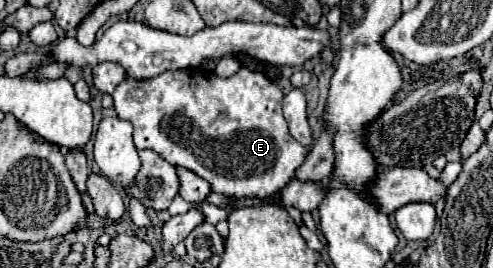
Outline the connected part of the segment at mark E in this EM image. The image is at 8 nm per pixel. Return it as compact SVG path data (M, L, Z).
M246 67L226 79L210 71L206 75L200 69L162 73L160 77L144 81L126 77L112 93L116 115L124 121L130 121L134 127L136 149L156 151L168 163L186 167L206 179L214 193L230 197L270 197L286 187L292 179L292 173L304 163L306 151L298 141L292 141L288 123L280 113L282 97L282 91L270 79Z

